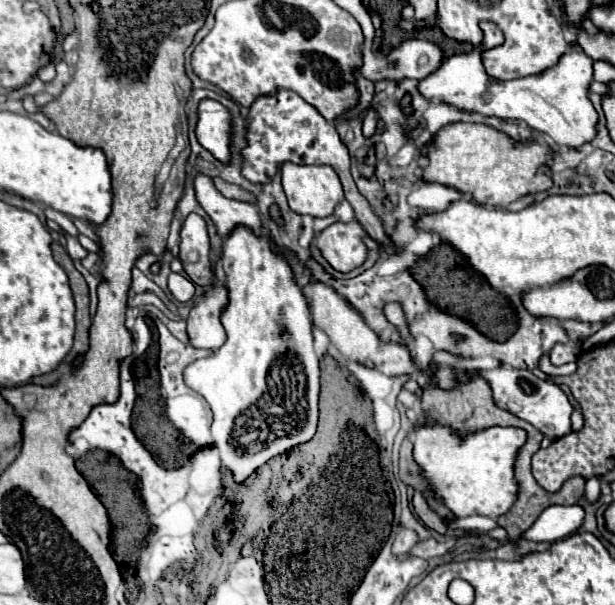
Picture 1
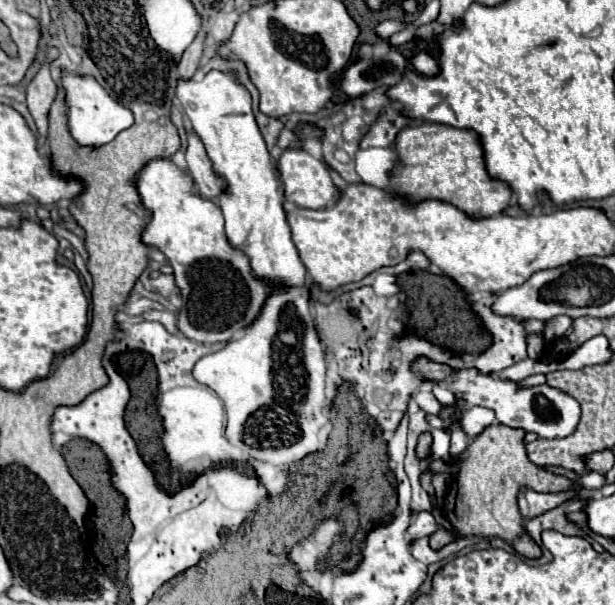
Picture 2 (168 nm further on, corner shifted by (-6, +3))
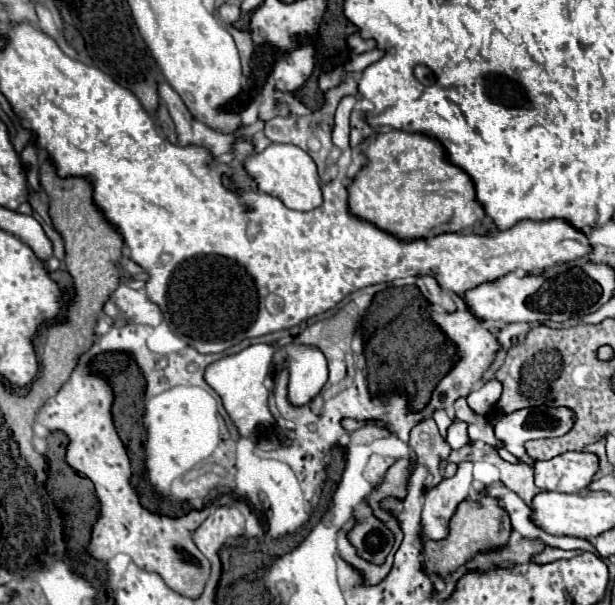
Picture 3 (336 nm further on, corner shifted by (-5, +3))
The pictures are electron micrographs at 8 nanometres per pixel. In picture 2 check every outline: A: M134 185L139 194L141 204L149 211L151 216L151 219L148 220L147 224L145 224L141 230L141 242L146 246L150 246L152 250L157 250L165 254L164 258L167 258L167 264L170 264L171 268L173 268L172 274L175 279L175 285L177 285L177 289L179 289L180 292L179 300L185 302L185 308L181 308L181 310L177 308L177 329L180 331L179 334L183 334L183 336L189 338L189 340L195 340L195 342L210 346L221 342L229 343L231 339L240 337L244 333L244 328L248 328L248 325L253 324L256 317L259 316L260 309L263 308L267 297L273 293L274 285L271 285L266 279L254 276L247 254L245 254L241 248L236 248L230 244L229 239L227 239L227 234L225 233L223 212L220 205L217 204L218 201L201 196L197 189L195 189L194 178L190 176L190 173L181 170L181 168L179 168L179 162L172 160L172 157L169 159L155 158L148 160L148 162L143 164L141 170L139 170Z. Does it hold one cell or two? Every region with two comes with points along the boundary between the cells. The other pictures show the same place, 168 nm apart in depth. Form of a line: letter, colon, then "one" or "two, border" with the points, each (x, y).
A: one

